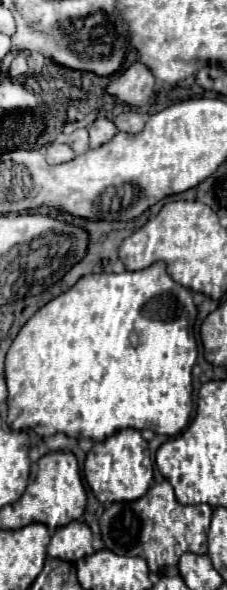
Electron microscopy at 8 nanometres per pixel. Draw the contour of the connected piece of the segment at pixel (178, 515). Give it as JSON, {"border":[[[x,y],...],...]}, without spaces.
{"border":[[[167,481],[155,483],[135,501],[117,501],[107,505],[99,519],[101,537],[109,551],[119,555],[139,555],[153,573],[177,567],[183,553],[207,553],[207,529],[199,505],[181,505]]]}

